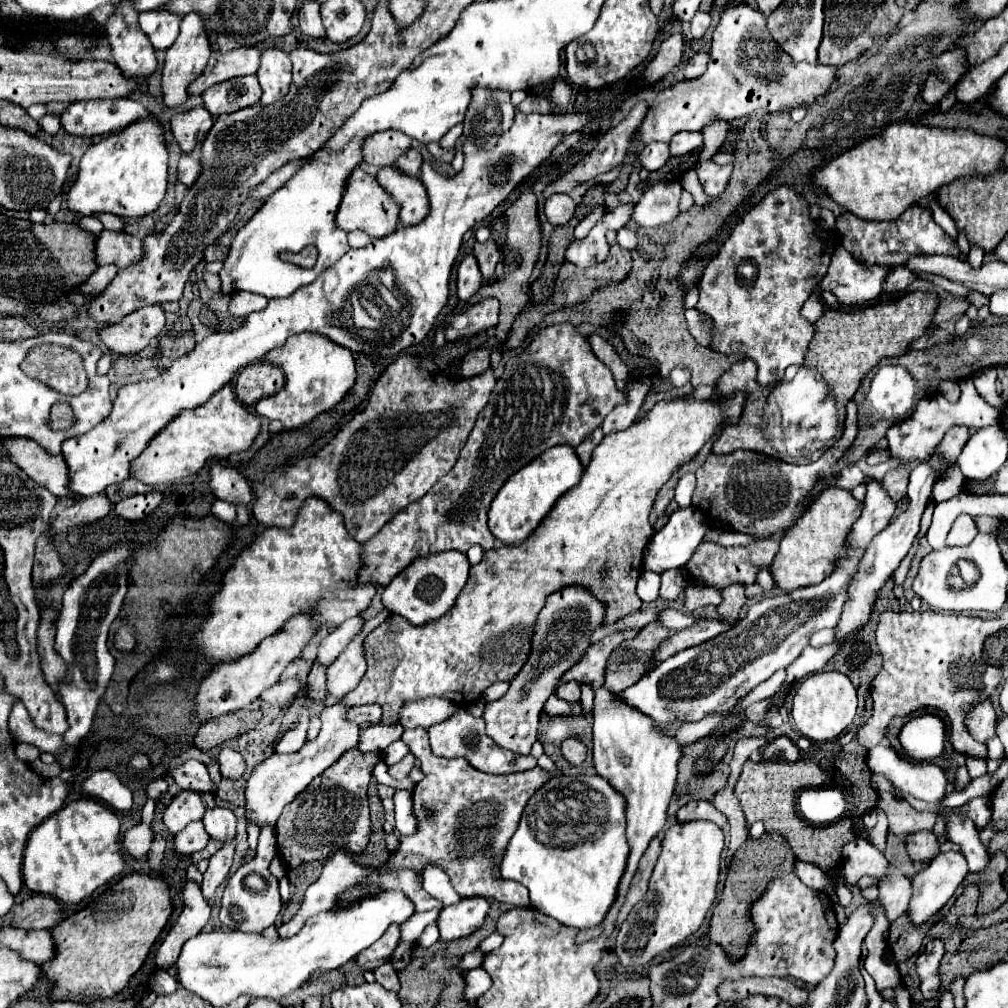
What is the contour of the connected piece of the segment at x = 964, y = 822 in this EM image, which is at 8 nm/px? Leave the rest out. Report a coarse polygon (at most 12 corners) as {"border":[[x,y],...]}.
{"border":[[947,815],[947,841],[957,843],[973,873],[985,869],[985,853],[975,823]]}

